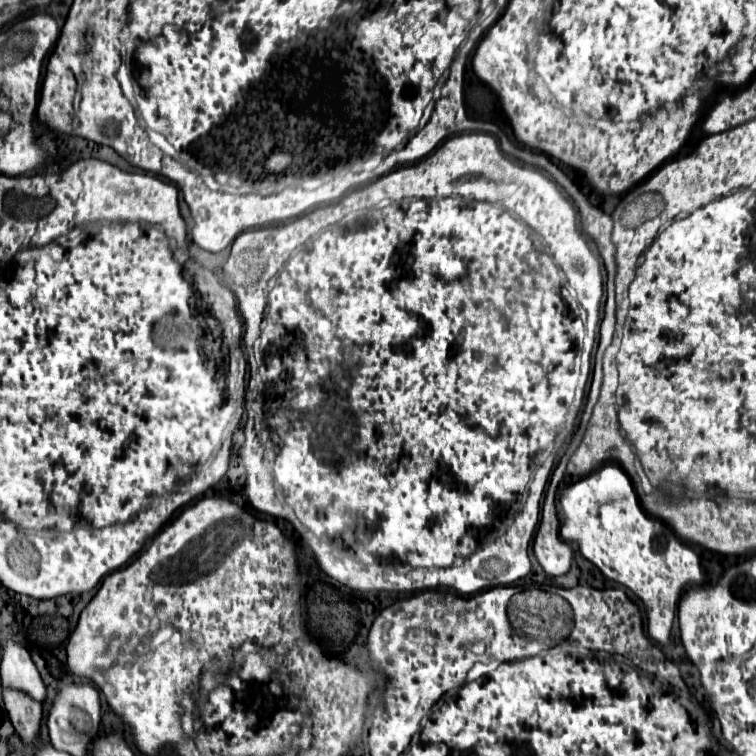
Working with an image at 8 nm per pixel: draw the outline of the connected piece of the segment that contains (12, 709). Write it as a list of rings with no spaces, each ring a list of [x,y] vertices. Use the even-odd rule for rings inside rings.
[[[4,688],[4,706],[10,716],[12,726],[20,734],[24,742],[34,742],[40,730],[40,720],[42,720],[42,704],[36,702],[34,698],[28,698],[20,690]]]

